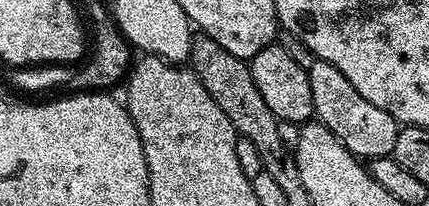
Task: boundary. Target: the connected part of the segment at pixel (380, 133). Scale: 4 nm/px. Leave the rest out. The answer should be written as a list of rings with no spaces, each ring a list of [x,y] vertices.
[[[315,59],[308,72],[312,83],[314,117],[321,124],[326,125],[328,131],[332,131],[332,135],[336,135],[336,139],[340,139],[340,143],[344,143],[344,147],[348,147],[350,153],[359,159],[389,157],[393,154],[396,147],[396,135],[400,128],[400,123],[396,118],[388,115],[388,111],[376,107],[376,103],[368,103],[368,99],[364,99],[364,95],[360,95],[360,91],[356,91],[356,87],[352,87],[352,83],[348,83],[348,79],[344,79],[344,75],[340,75],[340,71],[336,71],[336,67],[332,67],[332,63]]]

